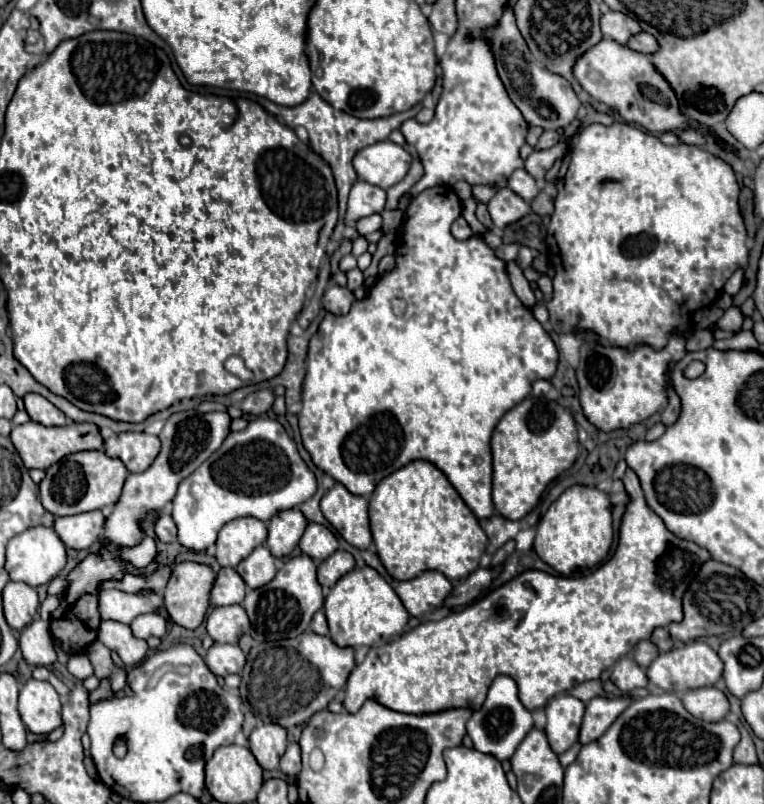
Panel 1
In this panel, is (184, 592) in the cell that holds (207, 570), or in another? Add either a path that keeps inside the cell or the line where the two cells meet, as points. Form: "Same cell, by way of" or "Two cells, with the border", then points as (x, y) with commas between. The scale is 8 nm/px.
Same cell, by way of (198, 585)

